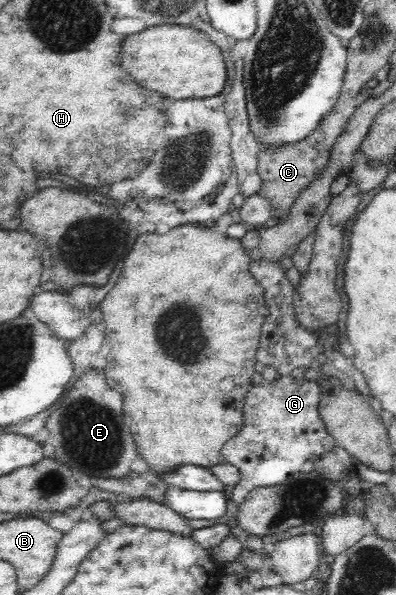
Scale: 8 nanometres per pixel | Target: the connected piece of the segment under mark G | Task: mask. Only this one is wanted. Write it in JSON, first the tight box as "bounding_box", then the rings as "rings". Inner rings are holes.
{"bounding_box":[222,375,336,508],"rings":[[[300,375],[279,376],[272,384],[263,382],[260,386],[252,386],[246,394],[246,406],[243,409],[244,423],[239,432],[226,442],[222,448],[223,462],[232,464],[238,469],[240,479],[235,484],[230,500],[236,508],[243,504],[245,497],[253,490],[265,486],[277,486],[292,478],[295,474],[300,474],[308,468],[310,456],[320,457],[326,452],[332,451],[336,447],[335,439],[327,432],[319,411],[320,387],[316,382],[304,382]]]}

